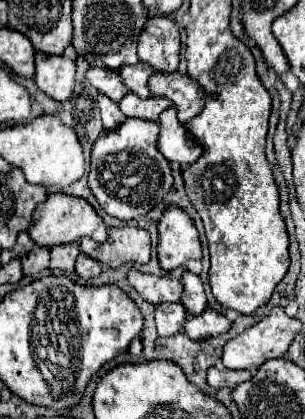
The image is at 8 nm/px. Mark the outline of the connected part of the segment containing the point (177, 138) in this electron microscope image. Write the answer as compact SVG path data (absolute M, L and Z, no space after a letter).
M170 106L160 114L160 138L158 138L158 150L168 162L178 162L180 168L186 168L188 164L196 162L202 154L202 146L188 134L188 130L178 122L176 108Z

